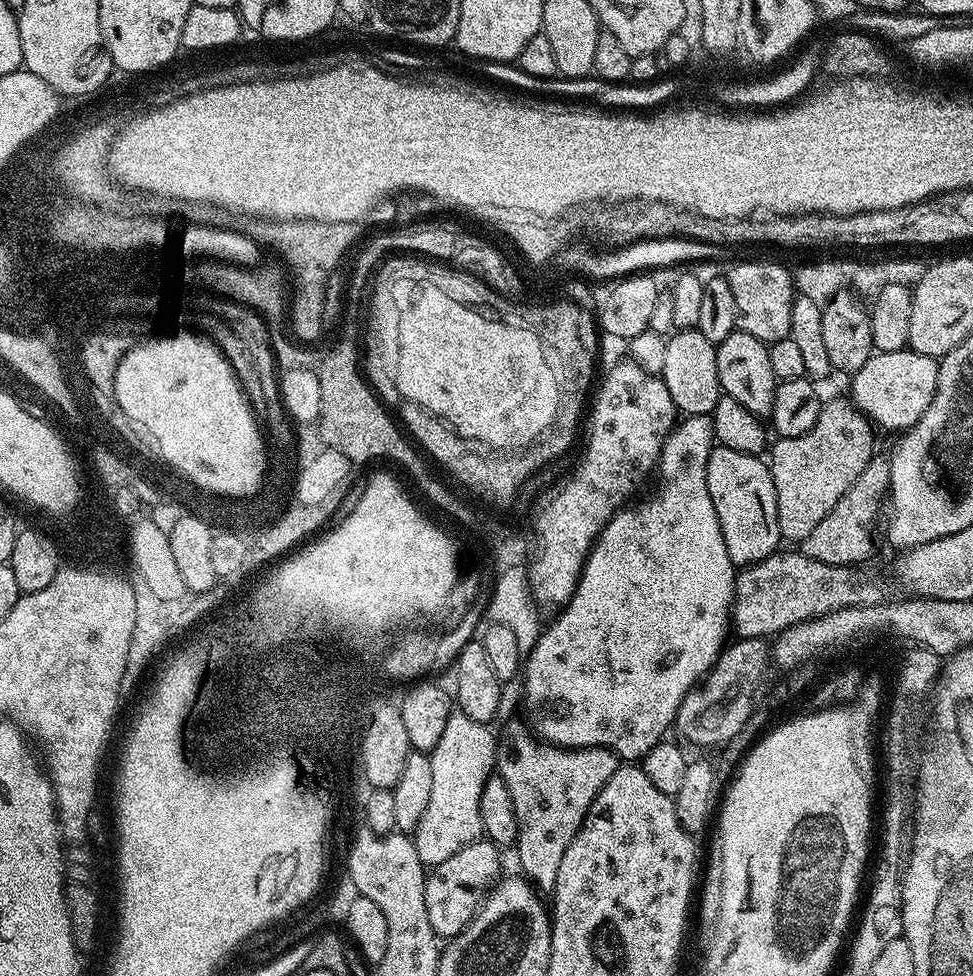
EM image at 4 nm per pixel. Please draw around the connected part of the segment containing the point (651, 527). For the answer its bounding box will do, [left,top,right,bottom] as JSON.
[522,416,737,761]

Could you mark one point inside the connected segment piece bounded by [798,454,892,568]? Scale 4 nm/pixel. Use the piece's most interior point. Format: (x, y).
(844, 538)

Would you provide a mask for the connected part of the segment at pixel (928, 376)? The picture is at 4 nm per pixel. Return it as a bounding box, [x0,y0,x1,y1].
[850,348,939,434]

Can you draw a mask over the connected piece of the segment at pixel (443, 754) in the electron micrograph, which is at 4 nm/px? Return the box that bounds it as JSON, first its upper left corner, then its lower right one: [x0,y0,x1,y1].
[414,710,498,866]

